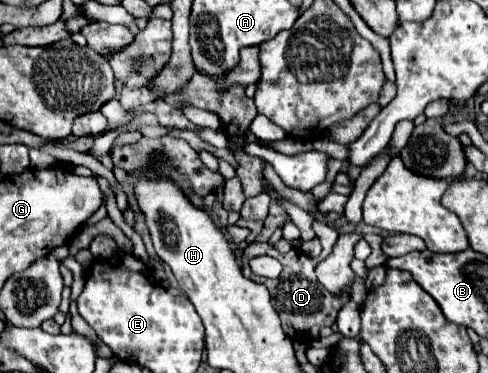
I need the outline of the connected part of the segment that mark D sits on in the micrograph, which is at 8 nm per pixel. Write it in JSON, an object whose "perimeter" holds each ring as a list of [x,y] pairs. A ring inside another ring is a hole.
{"perimeter":[[[326,227],[322,255],[320,255],[320,257],[310,257],[310,259],[308,259],[306,253],[300,253],[300,249],[292,249],[292,251],[288,251],[286,255],[282,255],[282,253],[278,253],[272,245],[268,245],[268,243],[250,243],[250,245],[244,249],[244,253],[242,253],[242,273],[244,273],[244,277],[248,277],[248,279],[252,279],[252,281],[258,281],[258,283],[264,283],[264,285],[268,287],[268,291],[270,291],[270,295],[272,295],[272,305],[274,305],[274,309],[278,311],[278,315],[280,315],[280,319],[282,319],[282,327],[284,327],[284,331],[286,331],[292,339],[314,339],[314,337],[318,337],[318,335],[316,335],[318,329],[322,329],[322,327],[332,327],[334,321],[336,321],[336,317],[338,317],[338,311],[350,301],[352,285],[346,285],[342,293],[334,295],[334,293],[330,293],[328,289],[324,289],[324,287],[318,283],[316,275],[314,275],[316,263],[322,261],[322,259],[326,259],[326,257],[332,253],[332,247],[334,247],[336,239],[338,239],[338,233],[336,233],[334,229],[330,229],[330,227]],[[256,255],[276,257],[276,259],[282,263],[282,267],[284,267],[282,273],[280,273],[280,277],[278,277],[278,279],[266,279],[266,277],[256,277],[256,275],[252,275],[252,271],[250,271],[250,267],[248,267],[248,259],[252,259],[252,257],[256,257]]]}

